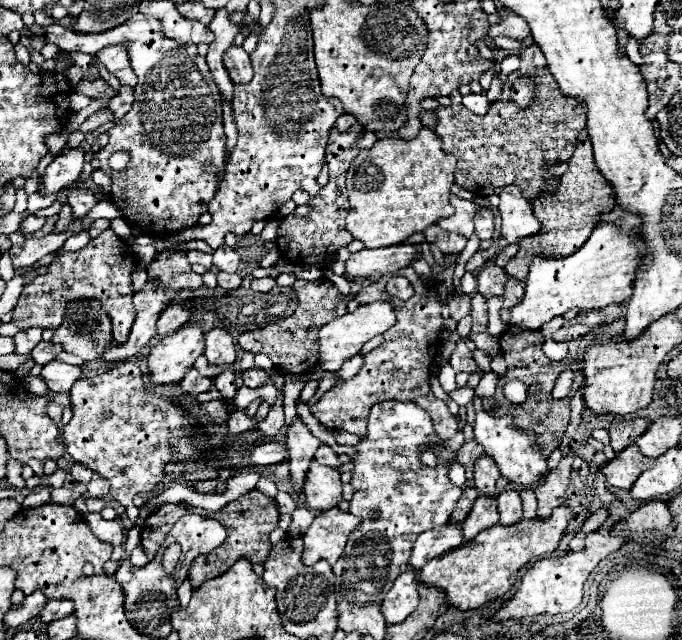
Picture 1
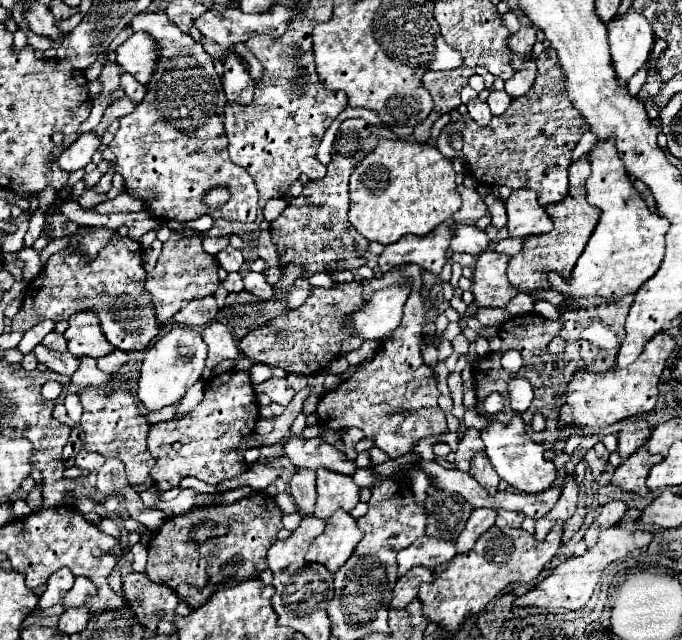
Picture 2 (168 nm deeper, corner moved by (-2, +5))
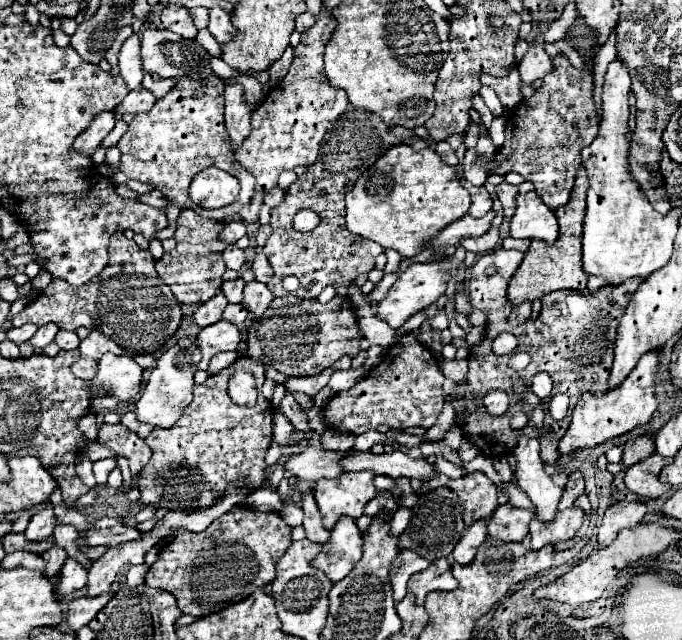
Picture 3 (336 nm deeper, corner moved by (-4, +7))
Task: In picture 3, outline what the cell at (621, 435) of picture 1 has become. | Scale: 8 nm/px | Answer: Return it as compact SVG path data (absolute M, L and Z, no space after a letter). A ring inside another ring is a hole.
M640 435L636 439L630 439L624 445L624 465L630 467L652 453L654 453L654 441L650 435Z

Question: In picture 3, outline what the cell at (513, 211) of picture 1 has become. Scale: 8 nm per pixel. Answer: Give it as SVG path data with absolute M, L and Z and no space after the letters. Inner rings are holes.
M530 191L516 197L516 213L510 221L510 235L514 239L540 239L554 243L558 239L558 221L552 209Z

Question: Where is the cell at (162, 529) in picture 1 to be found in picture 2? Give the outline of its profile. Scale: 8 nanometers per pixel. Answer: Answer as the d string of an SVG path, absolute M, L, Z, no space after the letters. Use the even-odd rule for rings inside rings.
M254 493L232 505L209 506L193 510L188 515L170 517L150 541L146 575L154 583L176 587L174 593L180 601L188 603L190 609L198 609L210 599L216 587L232 587L246 579L254 579L268 569L266 551L278 541L276 535L280 529L282 513L266 493ZM202 521L214 521L216 535L198 545L190 537L190 529L198 527Z

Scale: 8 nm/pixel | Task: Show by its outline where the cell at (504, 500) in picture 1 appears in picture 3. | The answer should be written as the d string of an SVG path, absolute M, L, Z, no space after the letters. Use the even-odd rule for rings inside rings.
M500 505L490 521L488 521L488 535L498 537L502 541L522 541L528 533L528 525L532 519L532 511Z

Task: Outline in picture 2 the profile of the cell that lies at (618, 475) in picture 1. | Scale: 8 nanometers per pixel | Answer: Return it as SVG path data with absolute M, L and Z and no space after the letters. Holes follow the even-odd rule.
M640 449L638 453L630 455L630 459L622 461L620 467L616 467L612 475L612 485L630 493L638 493L638 495L650 493L650 489L646 487L646 477L650 469L662 459L664 459L662 455L652 455L646 449Z

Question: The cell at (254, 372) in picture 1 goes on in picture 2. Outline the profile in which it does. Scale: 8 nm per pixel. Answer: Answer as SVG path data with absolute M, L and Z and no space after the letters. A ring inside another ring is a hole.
M272 377L260 385L254 387L256 393L268 393L272 397L274 403L280 403L280 405L288 405L294 397L294 389L288 385L286 379L278 379L278 377Z

